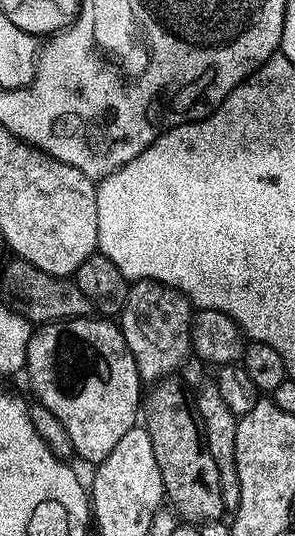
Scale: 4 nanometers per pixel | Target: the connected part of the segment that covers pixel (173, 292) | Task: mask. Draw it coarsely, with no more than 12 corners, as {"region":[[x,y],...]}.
{"region":[[136,280],[119,316],[142,384],[190,358],[195,308],[183,292]]}

